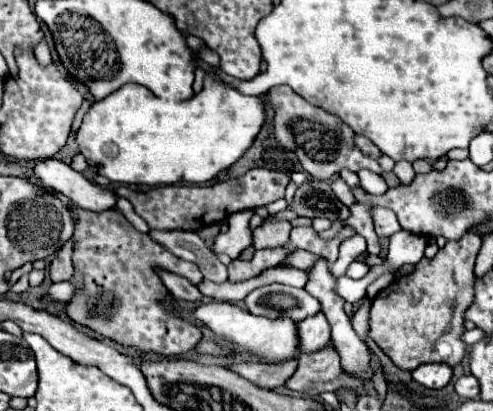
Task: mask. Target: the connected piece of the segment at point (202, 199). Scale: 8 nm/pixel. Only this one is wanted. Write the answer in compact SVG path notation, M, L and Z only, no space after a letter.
M252 168L240 178L216 182L210 186L186 186L186 184L154 186L146 192L120 186L120 188L116 188L116 194L128 198L130 204L134 206L134 212L140 218L144 218L150 228L156 228L156 230L176 230L176 228L198 230L198 228L204 228L204 226L210 226L214 222L228 218L232 212L260 208L260 206L266 206L274 200L284 198L286 184L288 184L288 174L278 174L278 172L268 170L268 168Z

